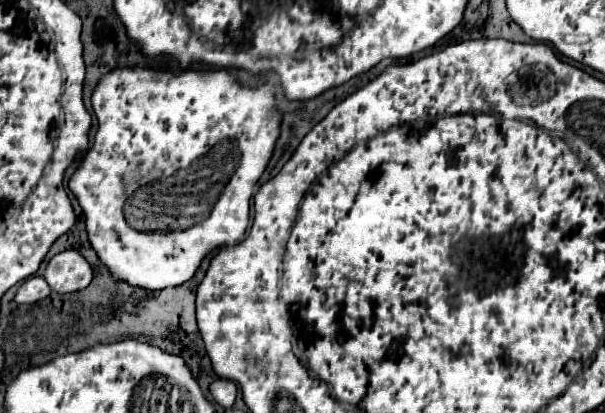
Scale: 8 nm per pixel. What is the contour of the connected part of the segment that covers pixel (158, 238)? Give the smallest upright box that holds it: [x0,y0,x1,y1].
[68,68,280,290]

